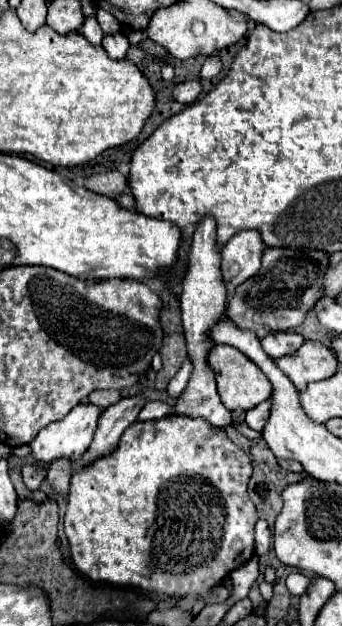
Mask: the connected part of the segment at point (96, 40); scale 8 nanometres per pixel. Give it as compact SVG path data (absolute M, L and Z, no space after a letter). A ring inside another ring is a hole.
M85 17L85 23L83 23L83 27L81 27L81 33L87 37L89 43L101 45L103 31L101 31L101 27L99 27L99 23L97 23L95 17Z

